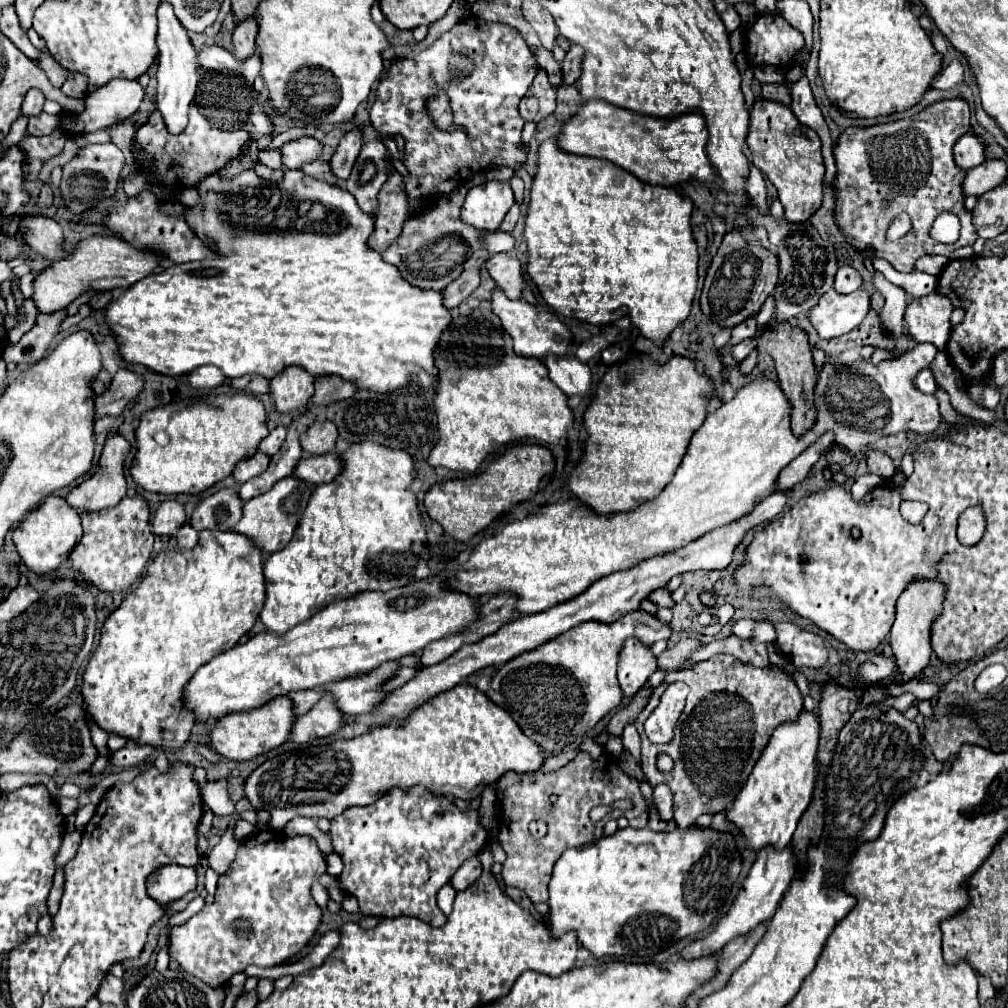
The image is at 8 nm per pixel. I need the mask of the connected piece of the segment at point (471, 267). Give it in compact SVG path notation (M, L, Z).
M476 250L464 264L464 272L442 292L442 304L452 310L458 308L480 284L480 266L490 254L486 250Z

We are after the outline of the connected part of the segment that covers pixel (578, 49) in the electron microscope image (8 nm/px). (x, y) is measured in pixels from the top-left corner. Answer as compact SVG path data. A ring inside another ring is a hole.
M572 46L562 62L562 72L564 72L564 84L574 84L580 74L582 74L582 60L584 60L584 50L582 46Z

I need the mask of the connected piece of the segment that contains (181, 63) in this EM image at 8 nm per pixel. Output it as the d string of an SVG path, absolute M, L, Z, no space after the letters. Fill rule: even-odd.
M160 2L158 6L158 92L156 92L156 106L164 118L166 128L170 134L180 134L188 124L188 108L194 100L196 86L198 86L198 72L196 72L196 50L190 44L188 32L182 30L182 24L174 16L170 4Z

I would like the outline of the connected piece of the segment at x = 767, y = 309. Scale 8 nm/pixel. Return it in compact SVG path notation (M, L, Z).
M768 298L762 306L762 310L756 314L756 324L758 324L758 330L762 330L770 320L772 320L772 312L774 312L774 298Z

